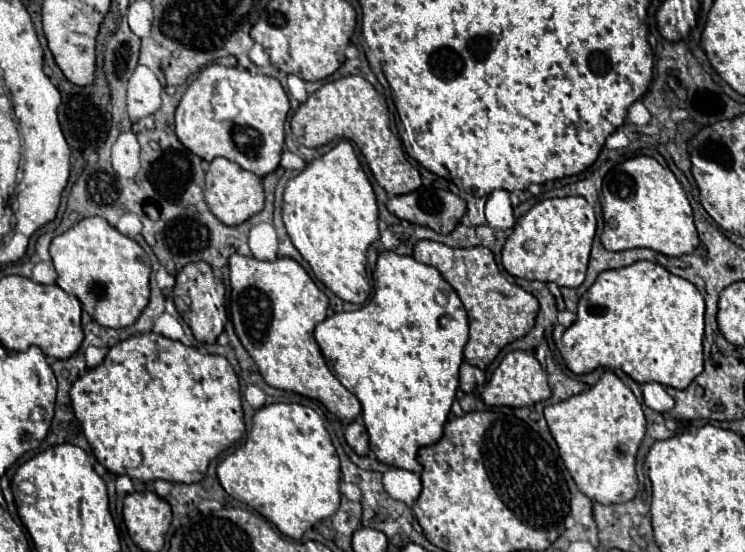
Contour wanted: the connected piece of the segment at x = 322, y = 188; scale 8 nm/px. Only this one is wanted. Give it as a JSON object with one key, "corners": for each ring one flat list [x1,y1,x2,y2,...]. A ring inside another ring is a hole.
{"corners":[[340,141,326,155,308,163,304,171,300,171,296,177,292,177,288,181,288,185,284,189,283,201,282,217,286,231,288,231,294,247,300,251,300,255,312,267,316,279,320,279,342,301,358,303,358,305,364,303,372,291,366,273,366,251,380,235,379,214,374,189,356,157,352,143]]}

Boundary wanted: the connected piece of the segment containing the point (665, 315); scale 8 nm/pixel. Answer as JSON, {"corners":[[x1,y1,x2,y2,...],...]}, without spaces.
{"corners":[[636,261,622,269,602,271,594,285,580,297,576,321,564,331,561,349,566,367,576,373,592,373,596,367,622,369,636,383,656,381,674,389,684,389,704,369,702,363,704,337,704,299,694,283,672,275,652,261]]}

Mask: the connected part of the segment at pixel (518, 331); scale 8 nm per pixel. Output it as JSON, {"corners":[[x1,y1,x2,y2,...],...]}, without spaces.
{"corners":[[418,241,412,253,416,261,436,267,466,307,470,321,470,339,464,347,464,359,474,367,486,369,504,345,524,337,532,329,538,311,536,297,528,295,528,291,522,287,506,281,506,277,498,271,494,255,488,247,454,249,436,241]]}

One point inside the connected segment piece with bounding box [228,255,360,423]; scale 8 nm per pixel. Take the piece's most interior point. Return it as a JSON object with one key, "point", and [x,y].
{"point":[274,305]}

